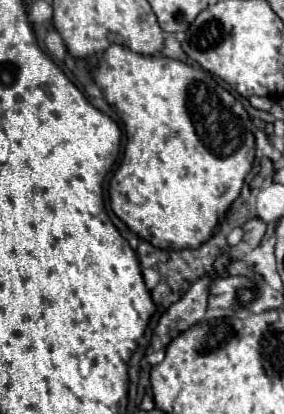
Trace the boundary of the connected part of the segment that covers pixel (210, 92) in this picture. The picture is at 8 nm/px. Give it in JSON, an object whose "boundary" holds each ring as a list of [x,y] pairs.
{"boundary":[[[111,44],[105,50],[103,62],[97,66],[95,70],[95,82],[97,86],[101,86],[105,100],[117,110],[121,112],[121,122],[125,126],[127,132],[127,146],[123,152],[123,160],[121,166],[117,168],[115,176],[109,182],[109,200],[111,200],[111,208],[117,214],[117,218],[121,218],[135,234],[139,234],[141,238],[145,238],[147,242],[151,242],[157,248],[163,250],[185,250],[185,248],[199,248],[201,244],[205,244],[211,236],[217,234],[221,222],[225,220],[225,214],[229,210],[229,206],[233,204],[233,200],[239,196],[241,188],[243,188],[243,180],[249,174],[251,166],[253,166],[253,156],[255,156],[255,138],[253,138],[253,124],[249,120],[249,114],[245,112],[245,108],[241,106],[241,102],[229,94],[223,86],[217,84],[217,80],[205,72],[205,70],[195,70],[185,62],[179,60],[171,60],[165,56],[141,56],[131,52],[125,46],[119,44]]]}

